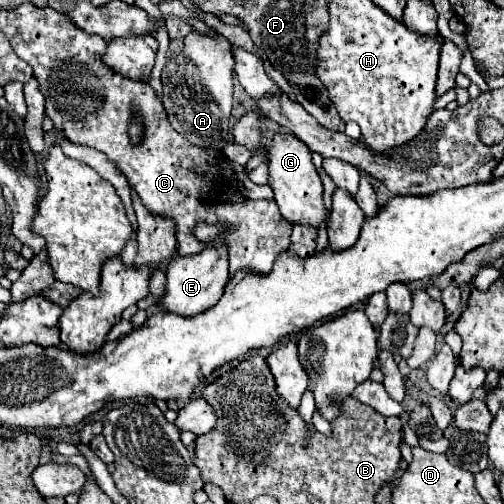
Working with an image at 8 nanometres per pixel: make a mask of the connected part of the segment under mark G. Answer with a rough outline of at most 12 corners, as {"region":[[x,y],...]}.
{"region":[[291,133],[267,147],[269,187],[287,221],[329,217],[311,151]]}

